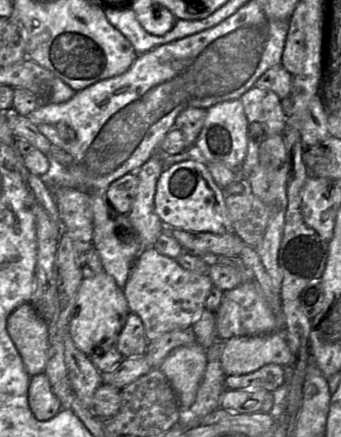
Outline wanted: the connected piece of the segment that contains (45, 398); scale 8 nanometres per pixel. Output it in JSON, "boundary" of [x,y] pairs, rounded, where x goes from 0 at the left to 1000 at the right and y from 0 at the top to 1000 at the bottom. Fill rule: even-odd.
{"boundary":[[[129,854],[88,865],[82,922],[97,950],[114,963],[147,961],[182,936],[144,867]]]}

